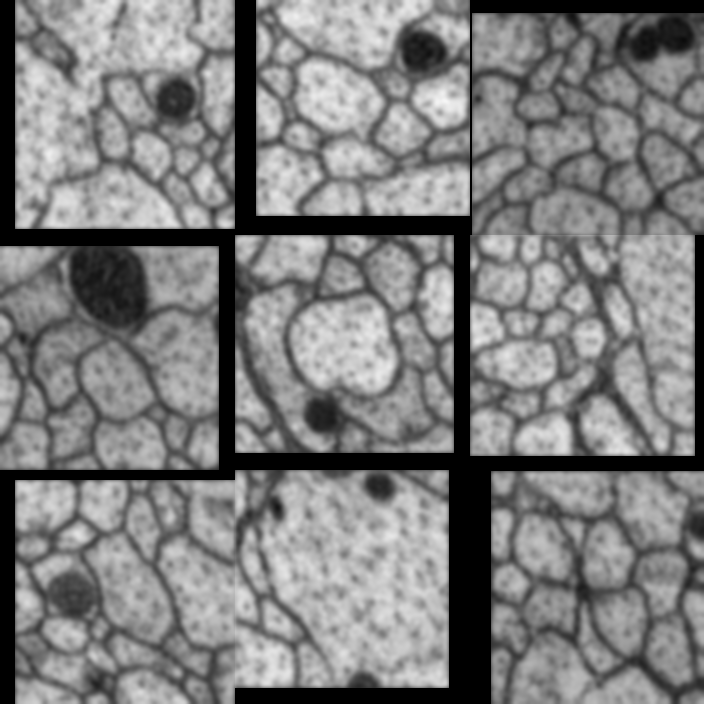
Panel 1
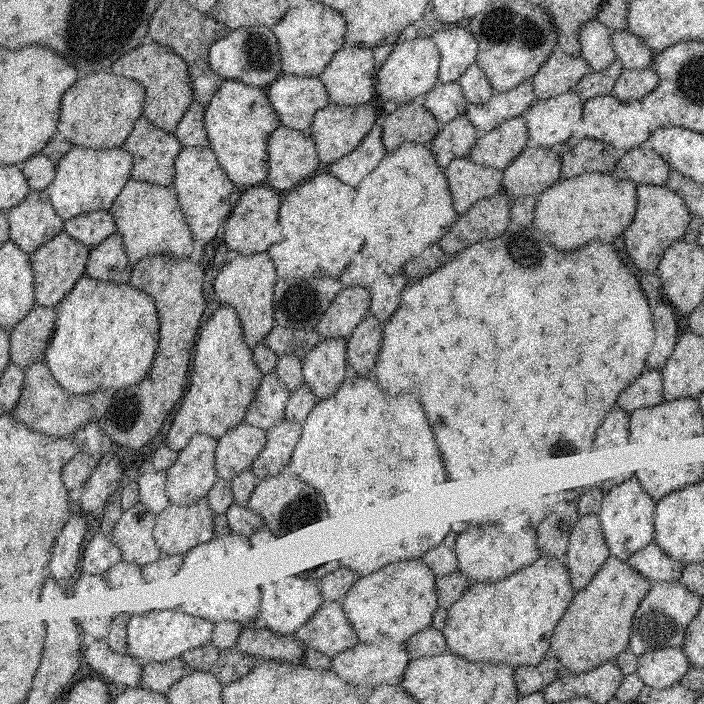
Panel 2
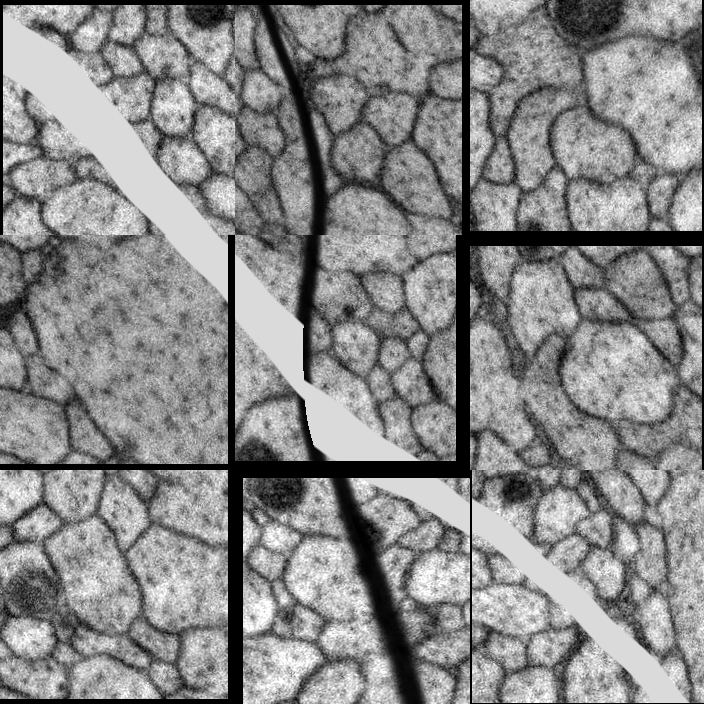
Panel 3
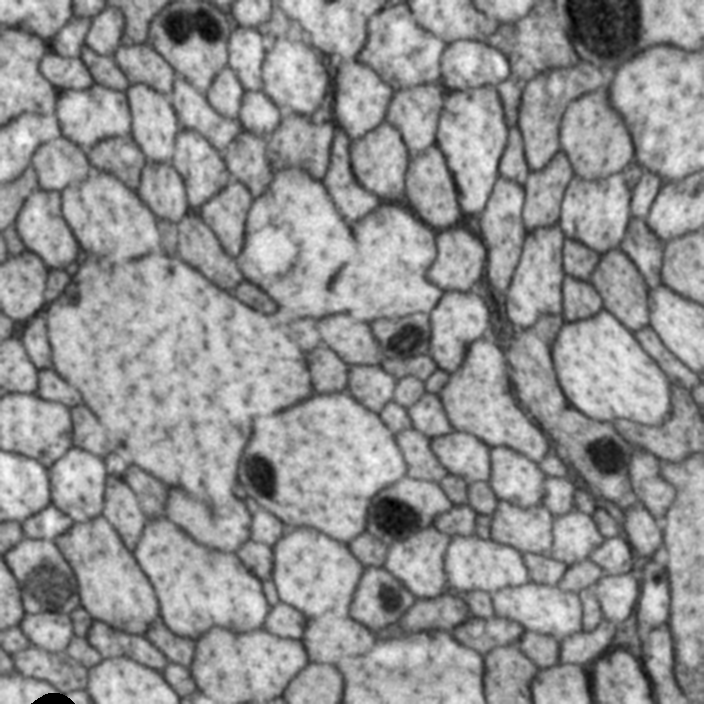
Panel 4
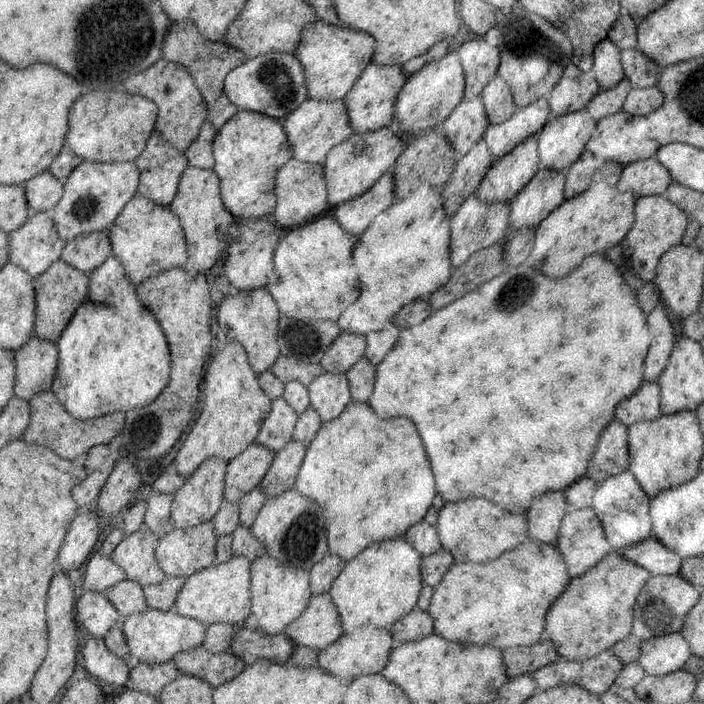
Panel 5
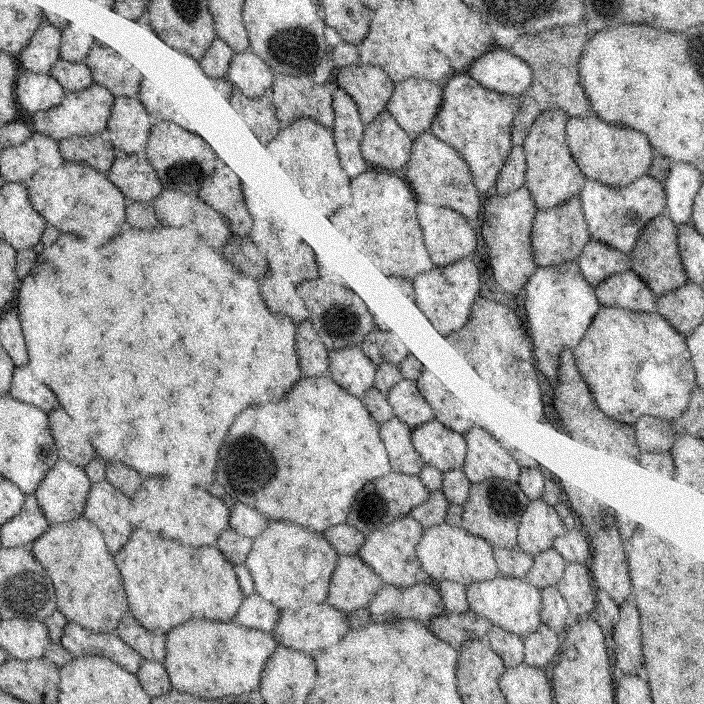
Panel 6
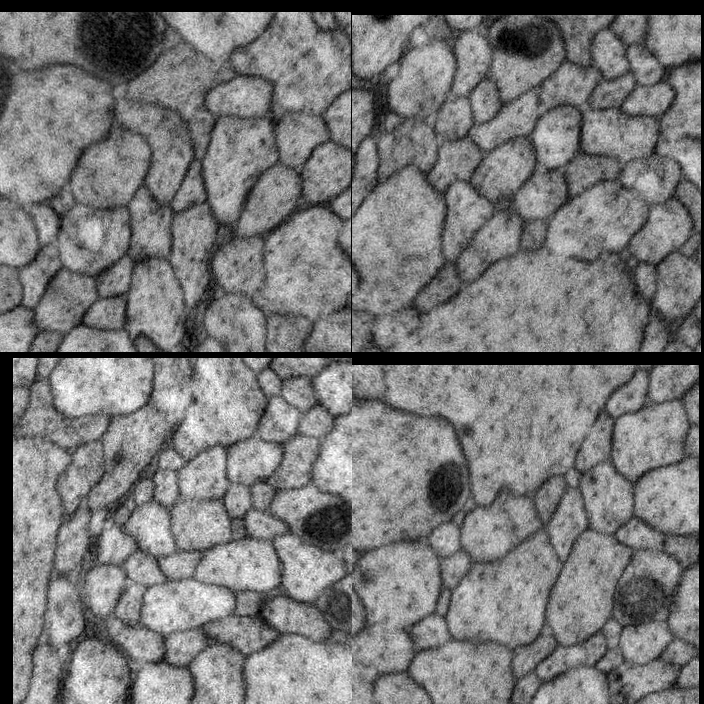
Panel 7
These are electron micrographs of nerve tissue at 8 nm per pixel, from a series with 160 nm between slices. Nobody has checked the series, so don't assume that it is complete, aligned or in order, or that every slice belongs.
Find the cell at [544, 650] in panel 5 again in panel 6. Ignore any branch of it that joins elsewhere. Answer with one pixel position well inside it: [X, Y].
[151, 646]

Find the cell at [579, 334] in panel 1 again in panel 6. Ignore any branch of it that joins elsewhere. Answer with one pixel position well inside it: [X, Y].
[576, 588]

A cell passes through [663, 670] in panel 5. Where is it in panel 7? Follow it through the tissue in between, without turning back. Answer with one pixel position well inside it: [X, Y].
[642, 643]

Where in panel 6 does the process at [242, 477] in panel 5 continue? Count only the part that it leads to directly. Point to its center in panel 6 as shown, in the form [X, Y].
[445, 450]

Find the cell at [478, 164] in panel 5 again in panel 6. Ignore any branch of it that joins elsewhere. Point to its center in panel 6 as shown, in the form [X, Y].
[257, 117]

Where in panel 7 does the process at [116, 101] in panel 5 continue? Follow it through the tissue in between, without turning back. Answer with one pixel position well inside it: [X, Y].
[111, 174]

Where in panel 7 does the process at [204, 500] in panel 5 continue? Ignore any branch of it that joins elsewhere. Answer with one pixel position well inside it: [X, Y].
[204, 479]

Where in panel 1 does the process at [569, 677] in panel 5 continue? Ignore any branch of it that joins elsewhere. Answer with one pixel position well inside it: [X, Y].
[127, 652]

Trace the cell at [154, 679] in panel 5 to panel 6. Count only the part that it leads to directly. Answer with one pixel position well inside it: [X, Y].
[510, 647]

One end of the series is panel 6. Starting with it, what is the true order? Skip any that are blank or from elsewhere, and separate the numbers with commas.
6, 3, 7, 4, 1, 2, 5

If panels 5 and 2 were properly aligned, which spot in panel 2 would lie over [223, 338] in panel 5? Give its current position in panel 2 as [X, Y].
[219, 312]

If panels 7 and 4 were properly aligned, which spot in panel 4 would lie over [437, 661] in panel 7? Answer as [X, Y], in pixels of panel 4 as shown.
[278, 647]

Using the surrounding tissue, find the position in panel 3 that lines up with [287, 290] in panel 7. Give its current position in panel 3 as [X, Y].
[380, 255]

